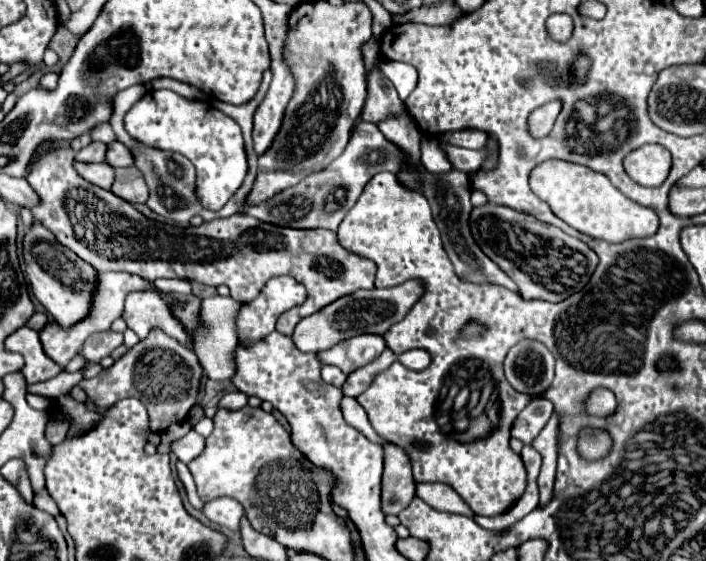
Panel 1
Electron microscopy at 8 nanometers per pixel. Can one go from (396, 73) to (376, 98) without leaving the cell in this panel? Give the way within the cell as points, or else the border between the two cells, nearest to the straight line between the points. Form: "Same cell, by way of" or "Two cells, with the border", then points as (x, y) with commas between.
Two cells, with the border (379, 66), (381, 73), (387, 79), (389, 79), (389, 81), (395, 86), (395, 89), (397, 90), (399, 97), (405, 101)

